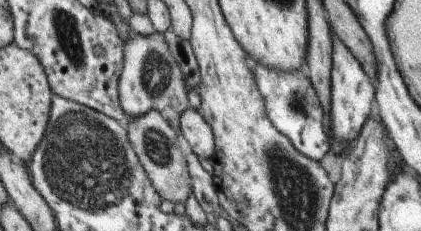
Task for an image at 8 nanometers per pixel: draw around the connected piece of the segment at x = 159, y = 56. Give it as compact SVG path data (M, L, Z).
M130 31L130 37L123 42L122 71L117 81L117 95L120 109L126 117L134 119L146 113L148 109L161 109L170 105L174 97L174 111L180 114L188 109L190 103L186 98L186 85L182 79L182 71L168 50L162 33L138 35Z

